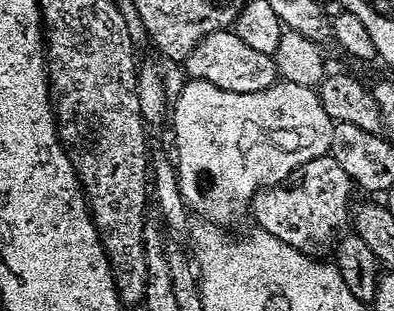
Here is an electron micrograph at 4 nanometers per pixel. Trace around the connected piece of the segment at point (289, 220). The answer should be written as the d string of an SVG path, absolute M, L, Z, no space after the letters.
M330 154L320 155L292 171L284 183L276 183L274 187L262 187L251 200L251 215L253 211L253 219L257 222L254 224L260 230L271 233L271 237L279 237L279 241L299 249L304 255L325 257L328 256L325 255L328 251L330 254L334 250L337 240L350 226L353 191L355 192L355 185L347 177L347 173L343 173L339 161L335 161Z

